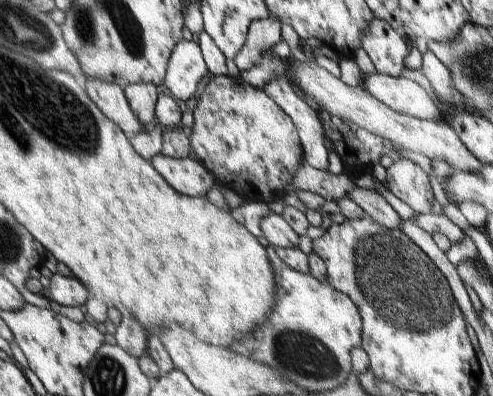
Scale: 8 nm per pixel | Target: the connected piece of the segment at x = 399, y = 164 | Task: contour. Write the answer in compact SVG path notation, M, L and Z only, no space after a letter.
M394 159L394 163L386 169L386 181L382 181L382 185L418 215L430 213L434 197L426 175L428 173L412 161Z

